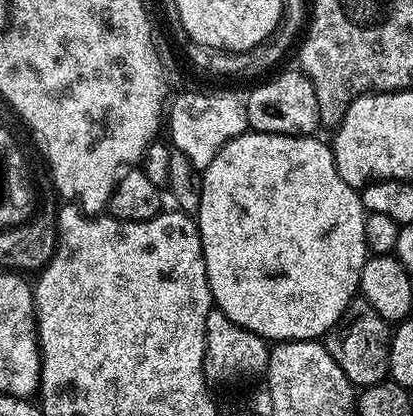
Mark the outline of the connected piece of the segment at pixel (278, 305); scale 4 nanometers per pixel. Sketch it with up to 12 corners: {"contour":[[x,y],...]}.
{"contour":[[318,136],[202,170],[214,308],[271,343],[356,300],[363,198]]}

